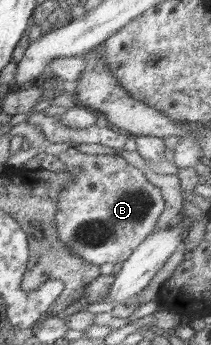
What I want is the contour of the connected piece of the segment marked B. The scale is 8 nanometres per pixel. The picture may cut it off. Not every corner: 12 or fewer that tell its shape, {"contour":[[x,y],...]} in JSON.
{"contour":[[120,155],[59,158],[59,242],[89,264],[127,260],[161,190]]}

